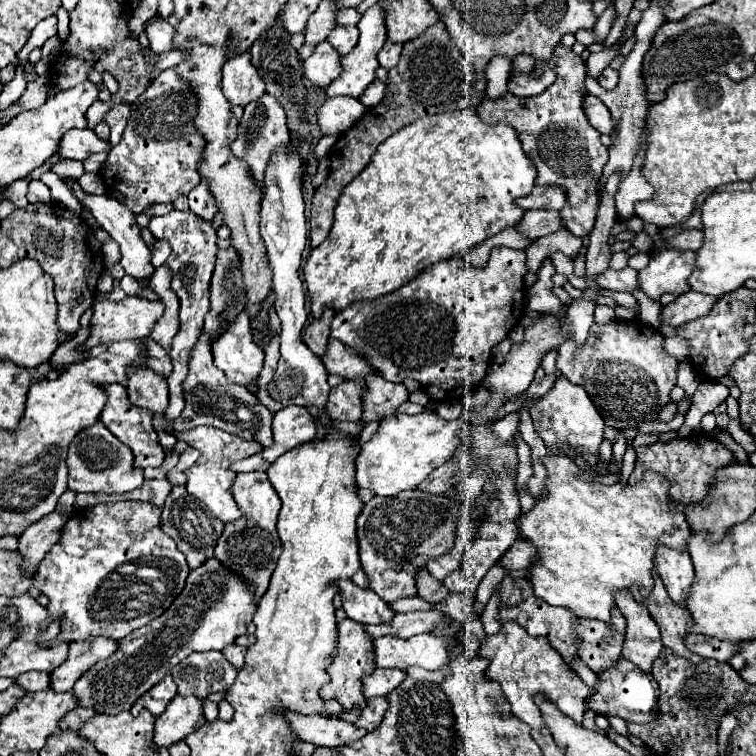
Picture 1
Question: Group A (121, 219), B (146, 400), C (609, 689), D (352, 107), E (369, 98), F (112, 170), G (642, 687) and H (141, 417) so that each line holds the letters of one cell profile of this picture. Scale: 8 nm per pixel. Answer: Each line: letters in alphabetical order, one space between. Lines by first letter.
A
B
C G
D
E
F
H

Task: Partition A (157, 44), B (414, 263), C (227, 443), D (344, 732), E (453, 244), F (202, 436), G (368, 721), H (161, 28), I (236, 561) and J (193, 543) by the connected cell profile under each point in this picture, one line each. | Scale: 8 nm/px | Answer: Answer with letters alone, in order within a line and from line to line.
A H
B E
C F
D
G
I
J

